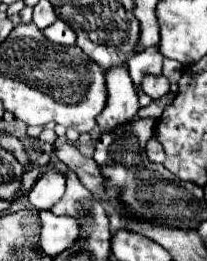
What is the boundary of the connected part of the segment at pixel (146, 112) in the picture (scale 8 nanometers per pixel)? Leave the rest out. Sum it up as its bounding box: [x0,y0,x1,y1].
[139,93,173,121]

